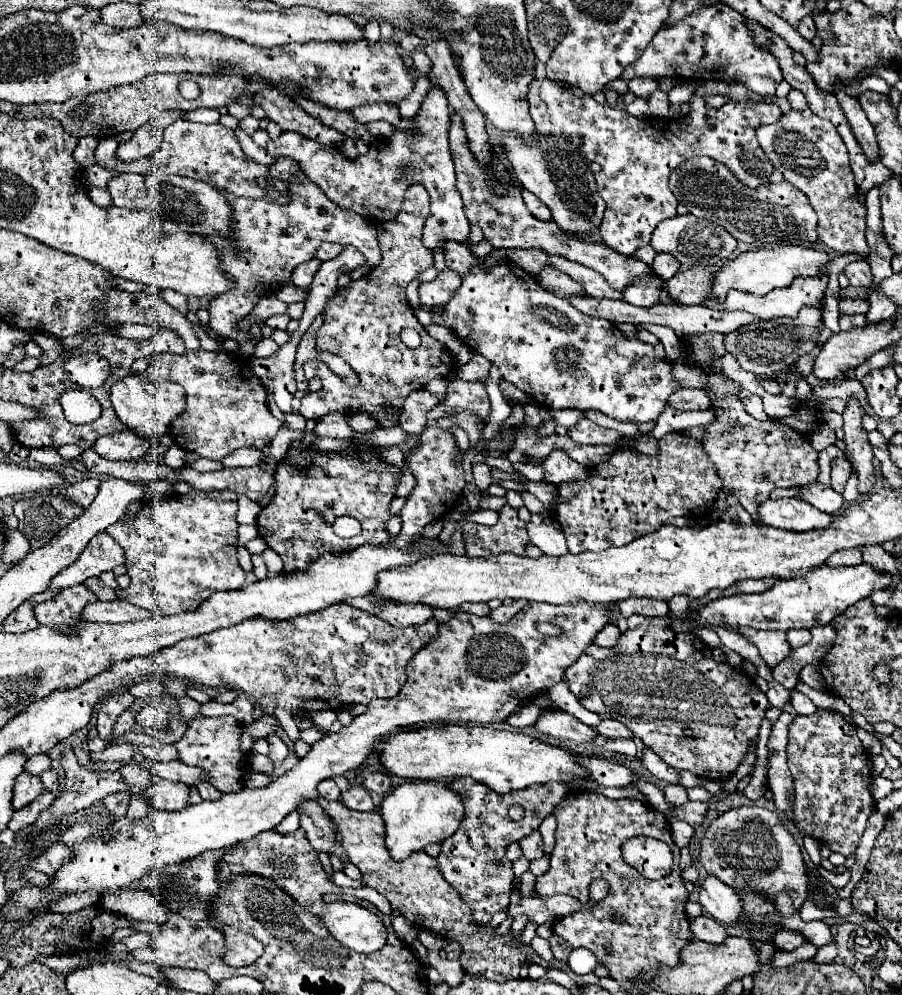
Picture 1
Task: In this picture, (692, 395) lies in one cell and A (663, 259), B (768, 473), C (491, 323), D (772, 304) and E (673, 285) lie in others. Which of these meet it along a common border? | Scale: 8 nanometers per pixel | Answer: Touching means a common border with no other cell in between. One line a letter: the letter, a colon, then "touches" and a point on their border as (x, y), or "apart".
A: apart
B: touches (708, 397)
C: touches (672, 393)
D: apart
E: apart

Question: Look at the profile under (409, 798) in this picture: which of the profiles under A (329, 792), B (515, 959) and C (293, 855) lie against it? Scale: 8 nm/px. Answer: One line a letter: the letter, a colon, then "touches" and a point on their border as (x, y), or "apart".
A: apart
B: touches (386, 843)
C: apart

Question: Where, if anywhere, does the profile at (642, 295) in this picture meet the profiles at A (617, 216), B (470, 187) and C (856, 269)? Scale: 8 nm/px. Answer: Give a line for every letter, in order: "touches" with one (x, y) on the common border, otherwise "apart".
A: apart
B: touches (637, 278)
C: apart

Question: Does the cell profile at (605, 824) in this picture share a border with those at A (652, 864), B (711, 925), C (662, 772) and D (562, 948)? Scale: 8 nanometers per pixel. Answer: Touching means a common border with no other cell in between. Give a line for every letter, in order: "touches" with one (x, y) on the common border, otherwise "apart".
A: touches (635, 868)
B: touches (690, 929)
C: apart
D: touches (563, 940)

